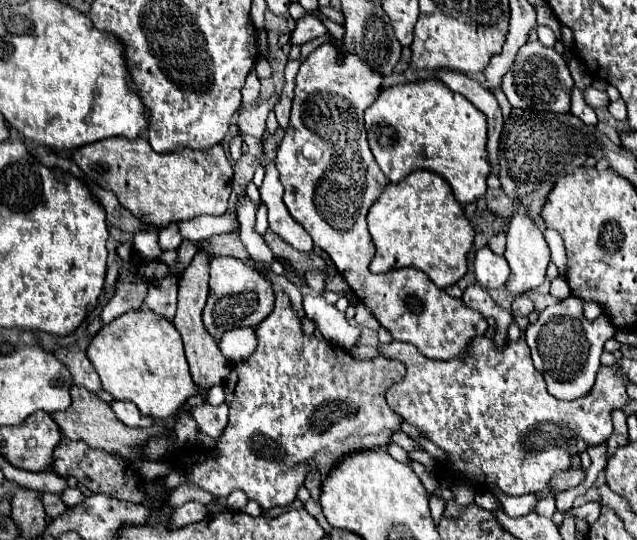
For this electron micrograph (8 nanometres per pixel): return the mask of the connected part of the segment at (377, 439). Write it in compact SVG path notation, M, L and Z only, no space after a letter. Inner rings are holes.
M282 289L276 291L276 307L270 317L256 327L256 339L258 345L254 353L248 359L238 361L224 383L230 415L222 437L218 437L216 455L198 445L188 445L178 451L174 465L186 475L188 483L212 493L212 497L224 499L234 489L242 489L248 499L258 501L266 511L276 505L290 505L312 467L318 467L324 479L324 475L346 453L386 447L390 443L390 435L400 429L402 419L398 413L390 411L385 392L390 385L402 380L404 367L398 361L382 357L372 361L354 361L342 347L318 341L316 337L306 337L302 333L302 323L292 311L290 299Z

